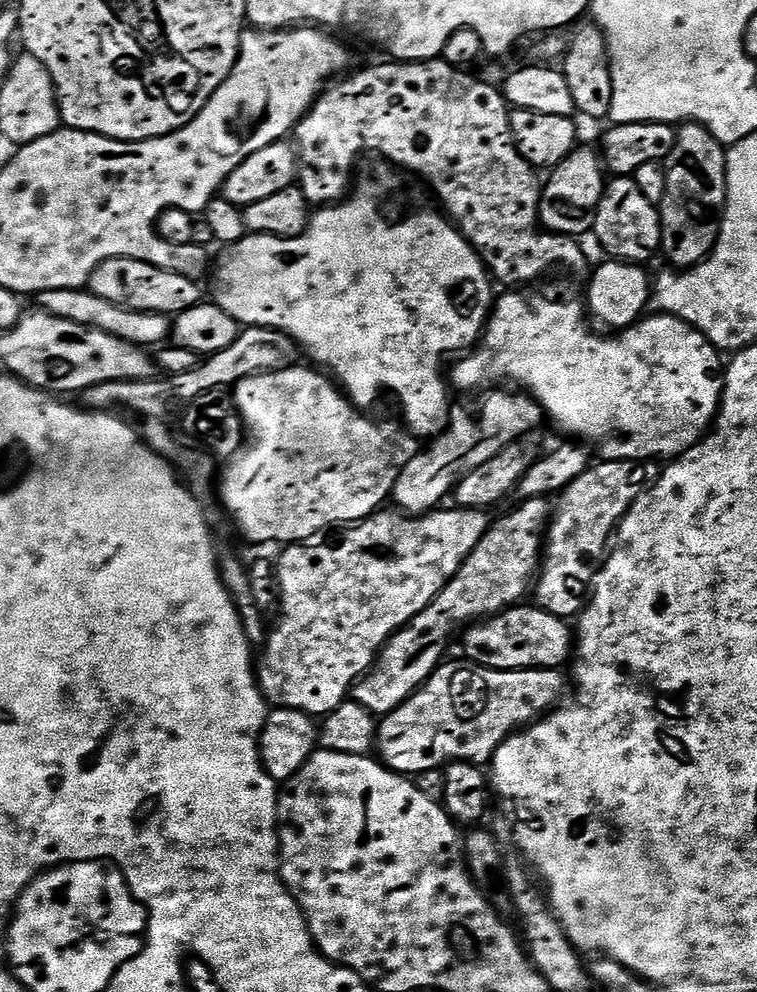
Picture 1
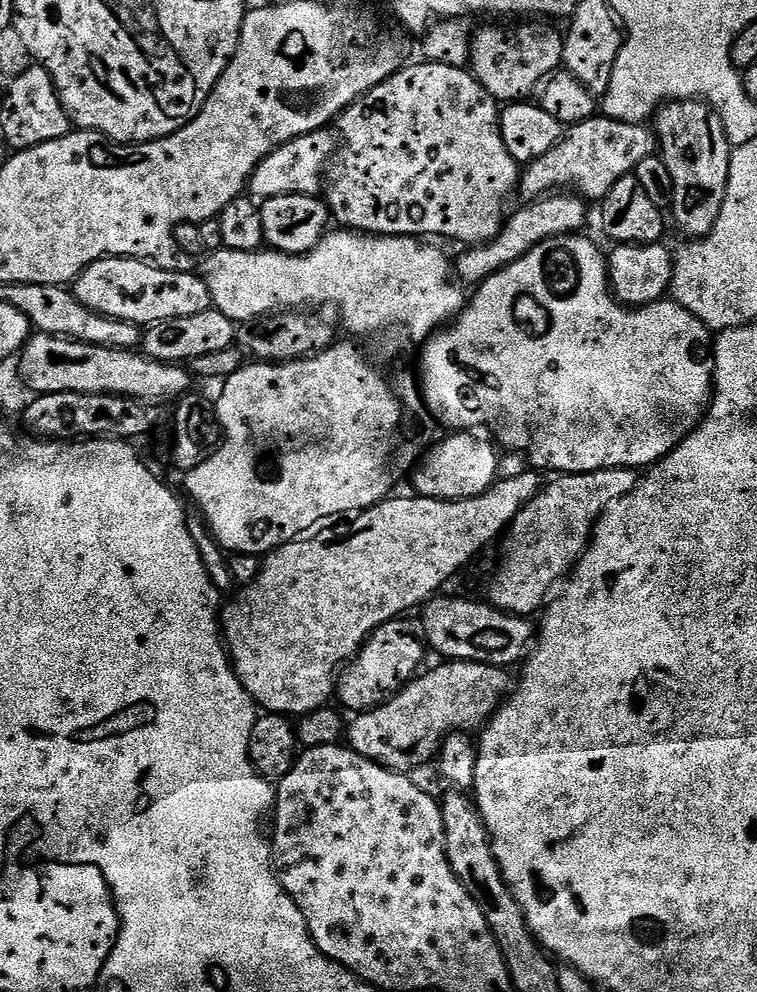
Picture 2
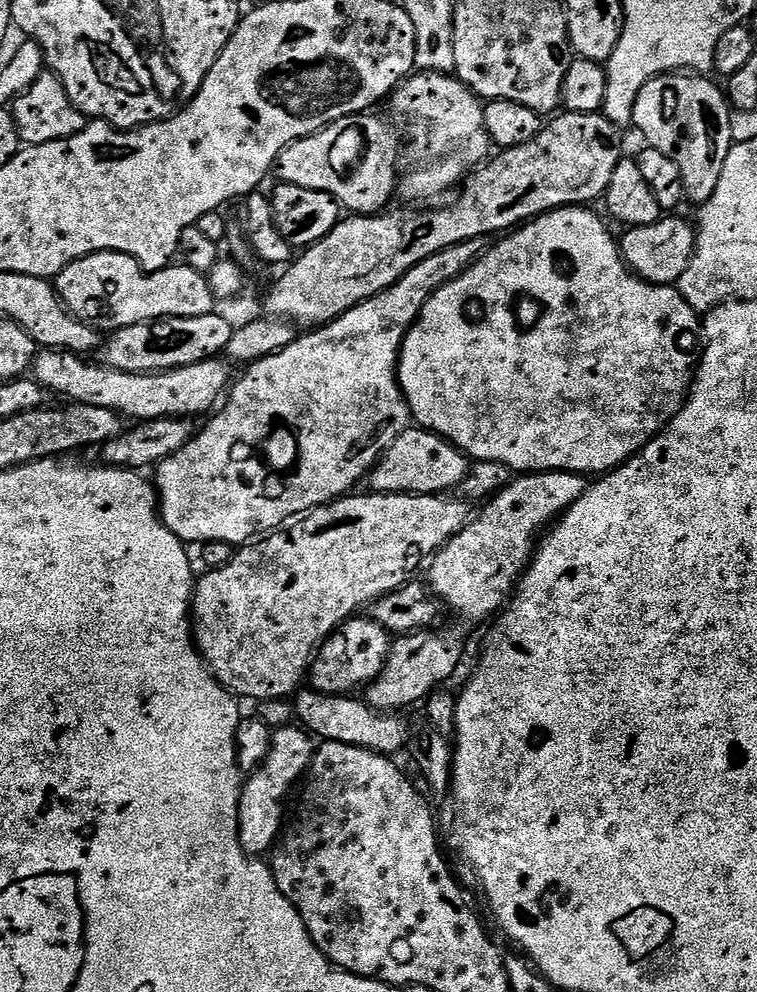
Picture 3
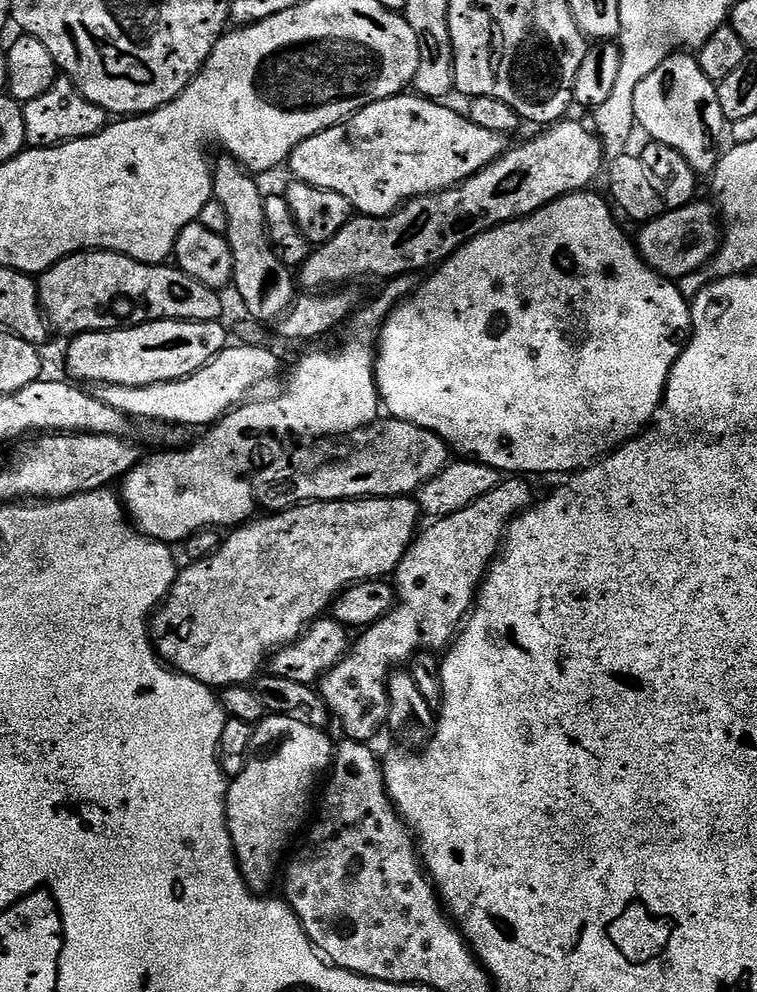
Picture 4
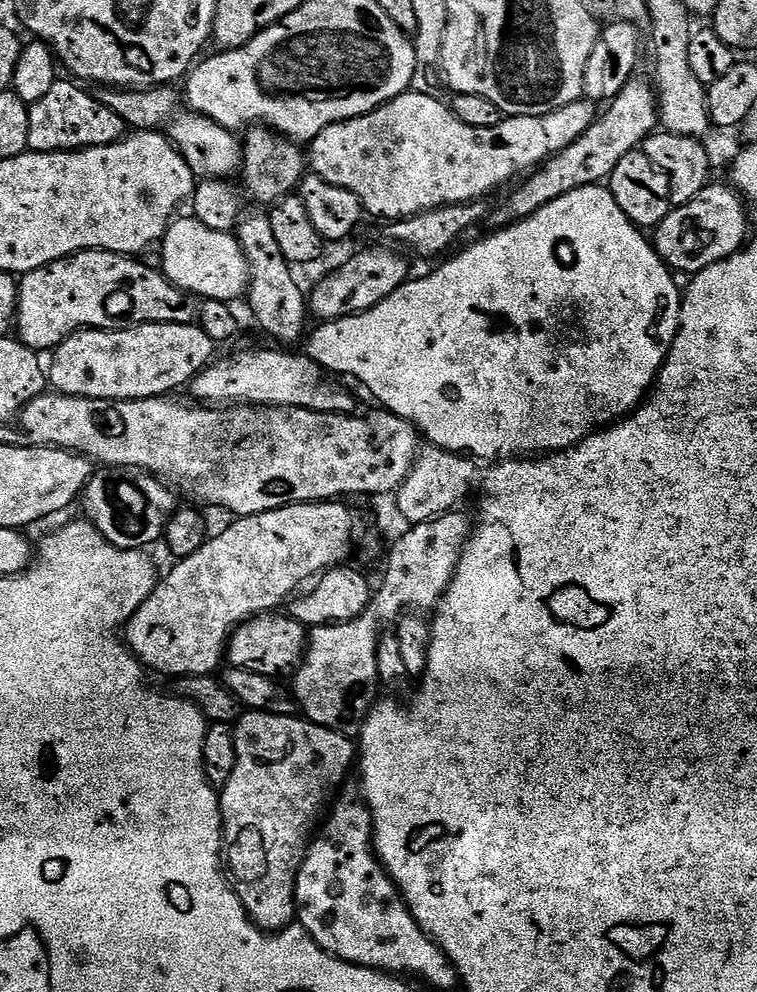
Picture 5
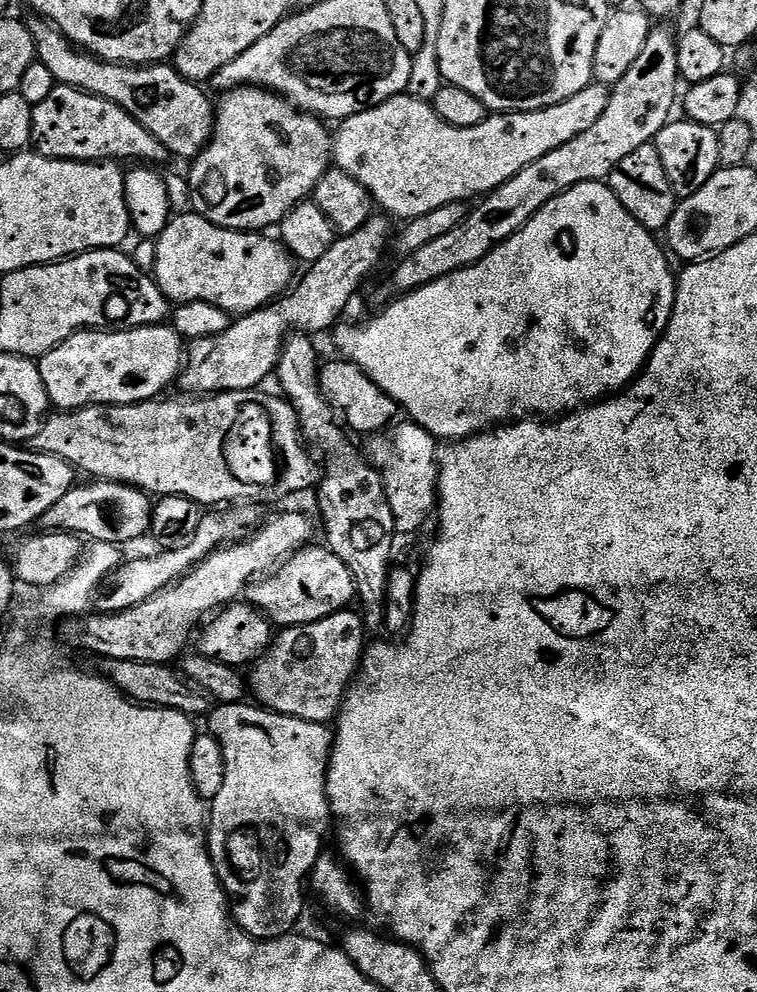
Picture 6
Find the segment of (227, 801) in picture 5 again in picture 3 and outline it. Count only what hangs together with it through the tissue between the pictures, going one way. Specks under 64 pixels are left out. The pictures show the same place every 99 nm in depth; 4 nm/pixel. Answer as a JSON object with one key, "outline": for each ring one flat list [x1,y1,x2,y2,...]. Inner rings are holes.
{"outline":[[285,726,273,731,266,762,243,781,240,794,240,841,250,856,260,858,273,851,285,827,284,799,288,791,296,783,299,785,302,777,311,769,313,755,313,737,303,727]]}

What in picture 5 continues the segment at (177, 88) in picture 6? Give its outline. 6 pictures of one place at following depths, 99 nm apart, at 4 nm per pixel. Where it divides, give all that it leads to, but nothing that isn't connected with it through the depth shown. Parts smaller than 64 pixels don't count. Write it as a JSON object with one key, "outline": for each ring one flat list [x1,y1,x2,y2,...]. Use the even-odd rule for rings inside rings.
{"outline":[[100,86,94,95,118,118,122,118,129,129,141,132,163,132,171,140,173,146,182,154,186,166,201,181,227,181,241,171,242,144,237,133,230,128,223,128,218,122,206,118,200,112,188,107,185,97,176,93,172,86,162,88,146,88,143,90,117,90,111,86]]}

